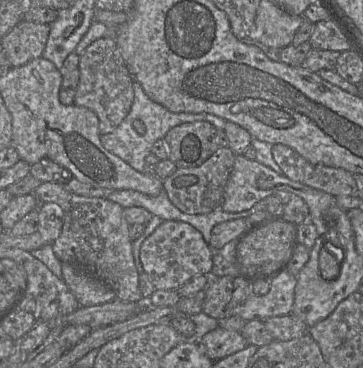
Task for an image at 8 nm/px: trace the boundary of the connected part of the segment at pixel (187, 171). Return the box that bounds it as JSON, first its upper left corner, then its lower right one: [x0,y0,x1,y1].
[163,147,236,214]

